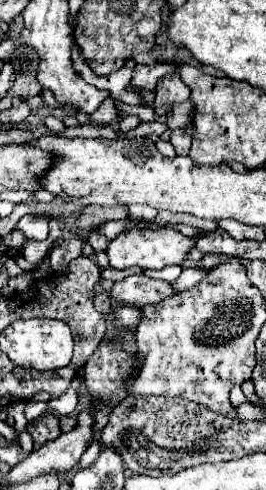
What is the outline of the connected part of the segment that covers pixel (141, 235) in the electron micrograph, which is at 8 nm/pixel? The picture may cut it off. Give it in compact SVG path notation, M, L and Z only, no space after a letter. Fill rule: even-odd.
M132 228L132 230L120 232L114 240L110 240L110 246L106 252L108 252L110 266L116 270L124 270L132 266L138 266L142 270L162 270L164 266L170 266L170 264L182 264L190 248L194 248L194 240L178 234L172 228L156 228L156 230Z

